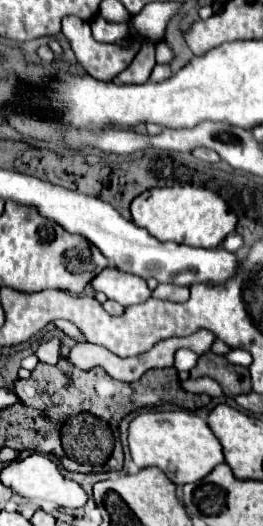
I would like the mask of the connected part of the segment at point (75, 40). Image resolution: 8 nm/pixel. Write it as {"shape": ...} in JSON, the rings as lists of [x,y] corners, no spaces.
{"shape":[[[67,16],[61,20],[63,34],[69,38],[77,60],[86,72],[98,80],[109,81],[131,63],[140,50],[139,40],[132,37],[131,48],[121,48],[116,44],[95,42],[91,28],[85,20],[77,16]]]}

